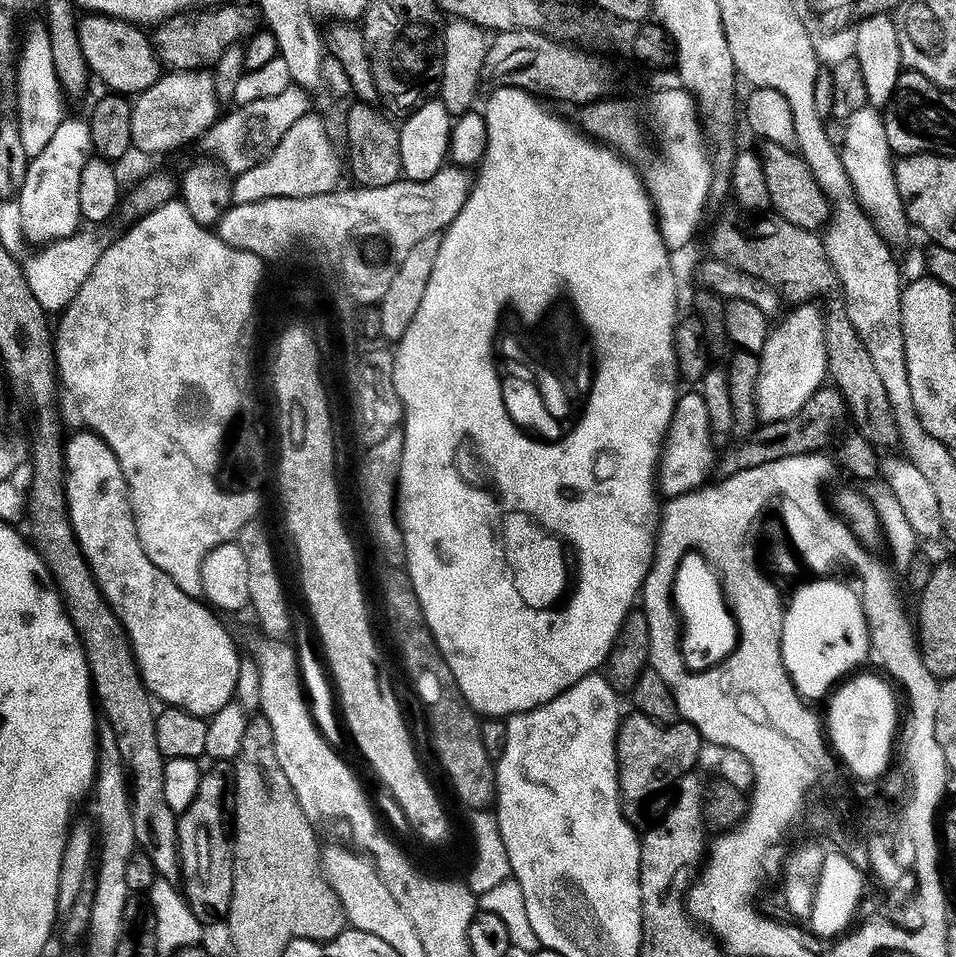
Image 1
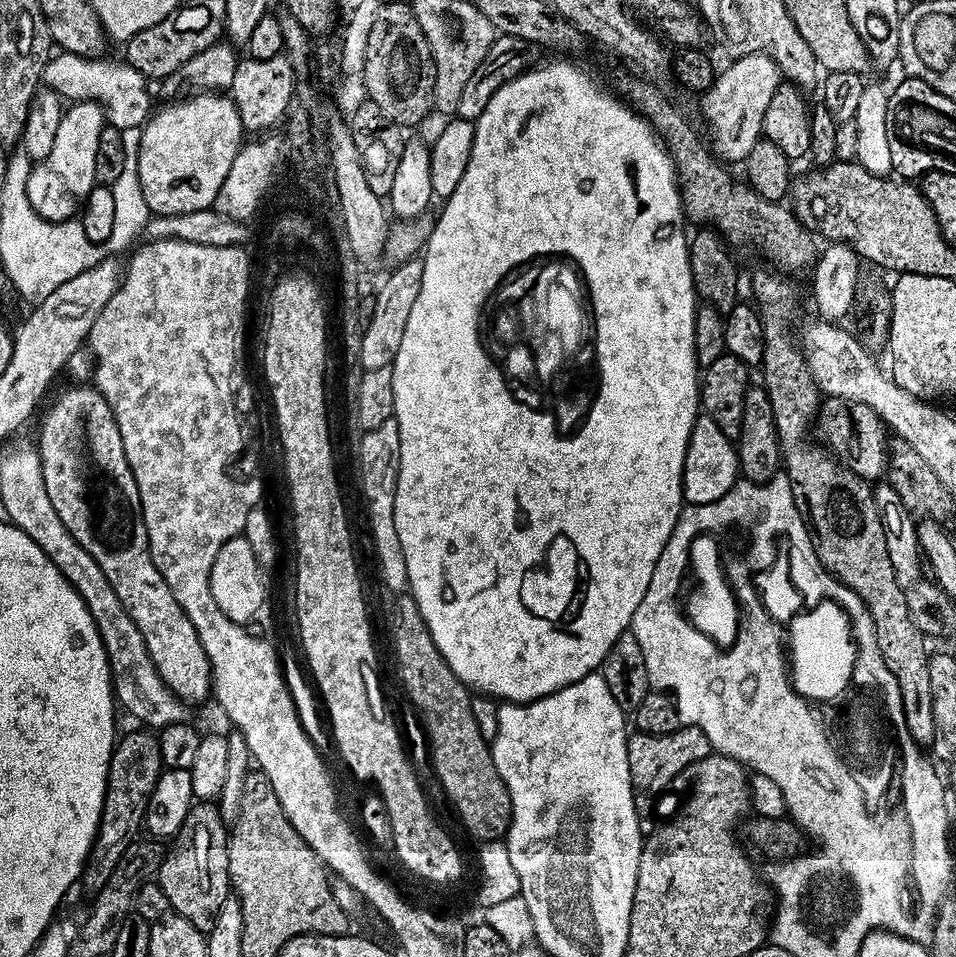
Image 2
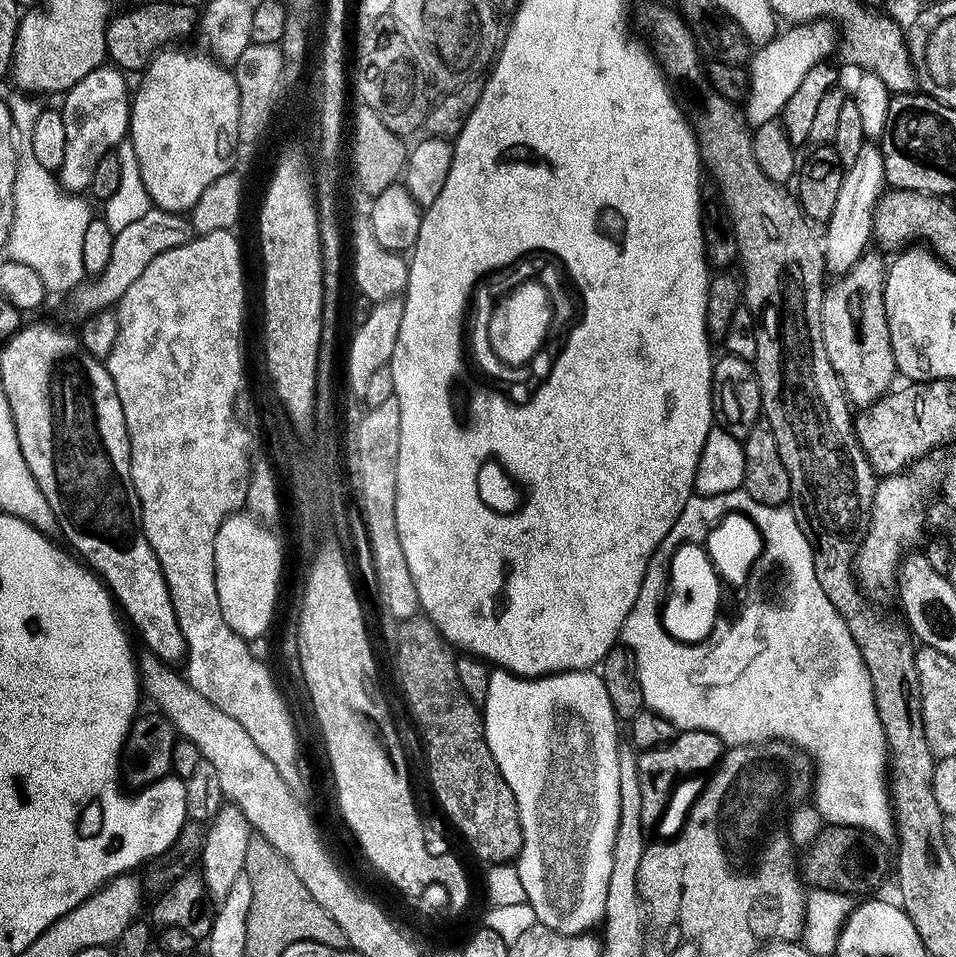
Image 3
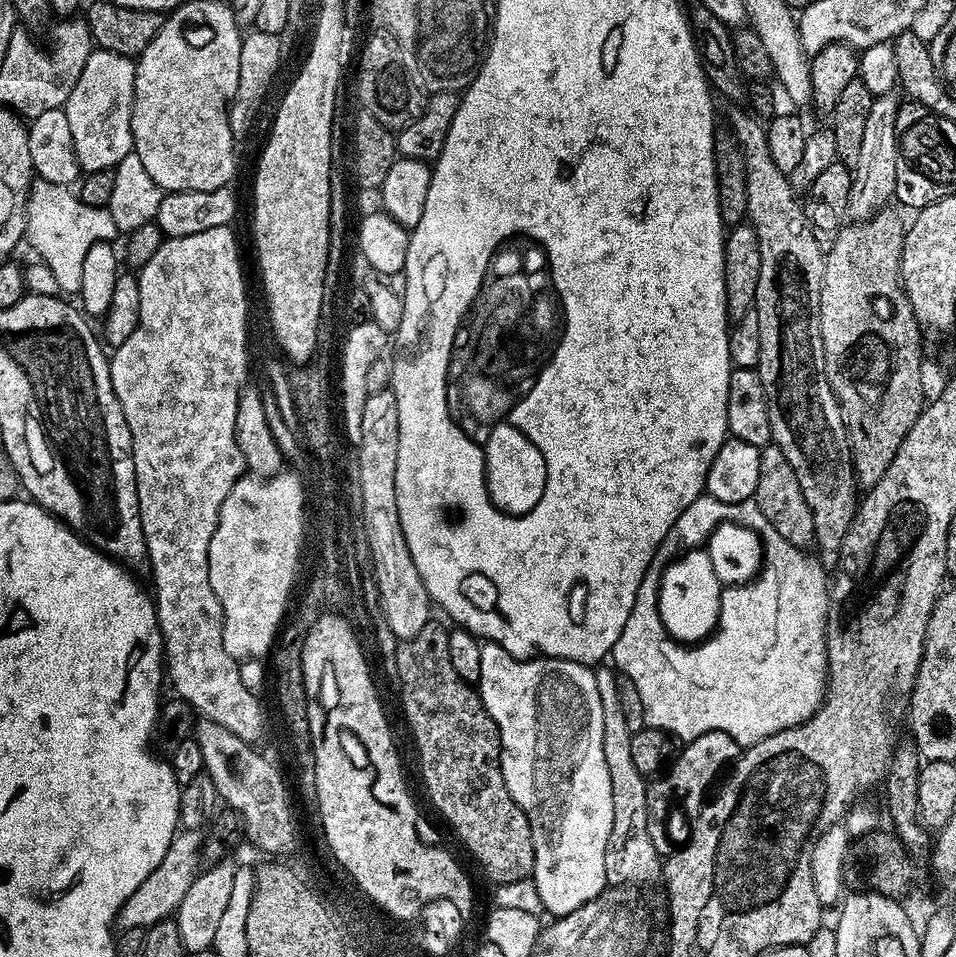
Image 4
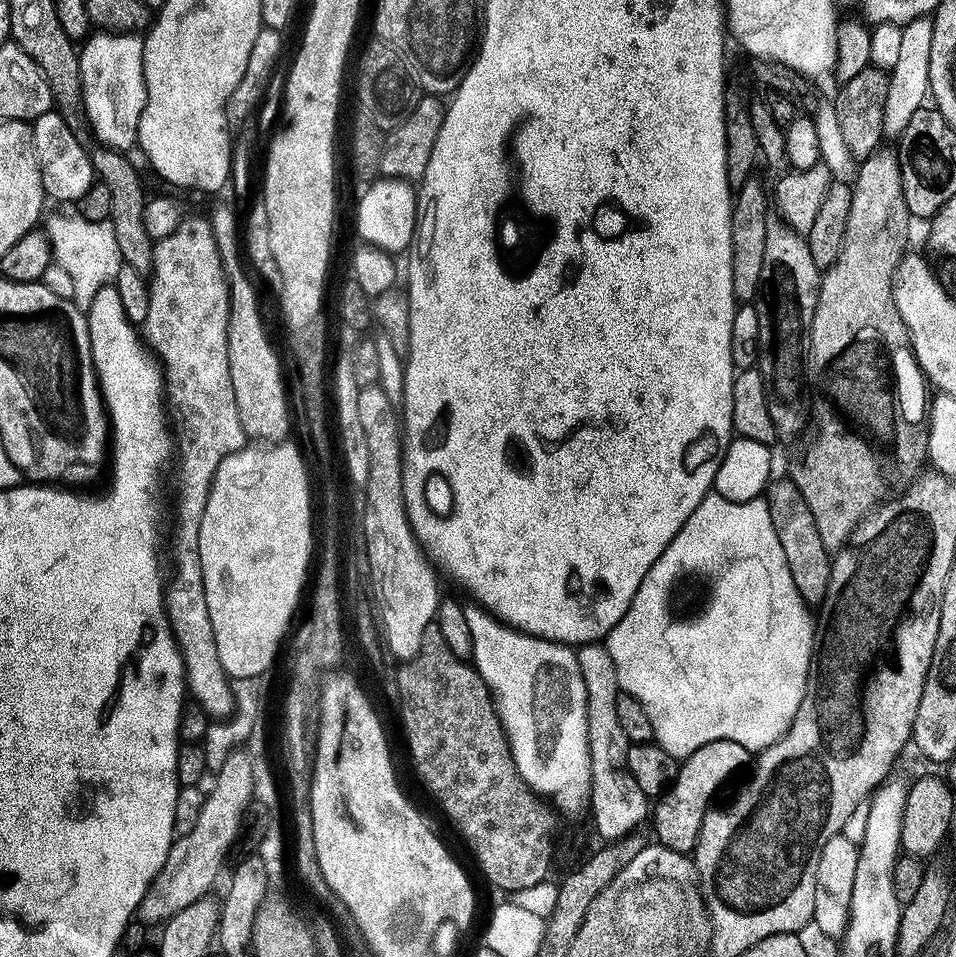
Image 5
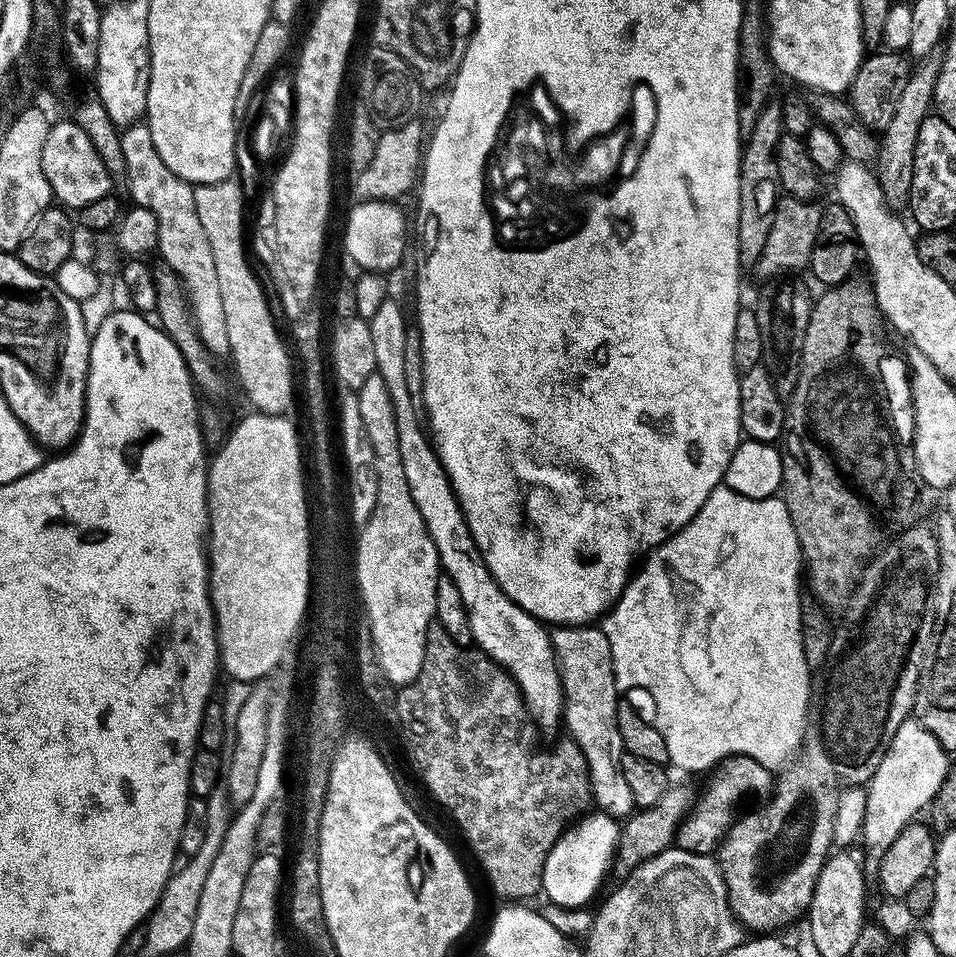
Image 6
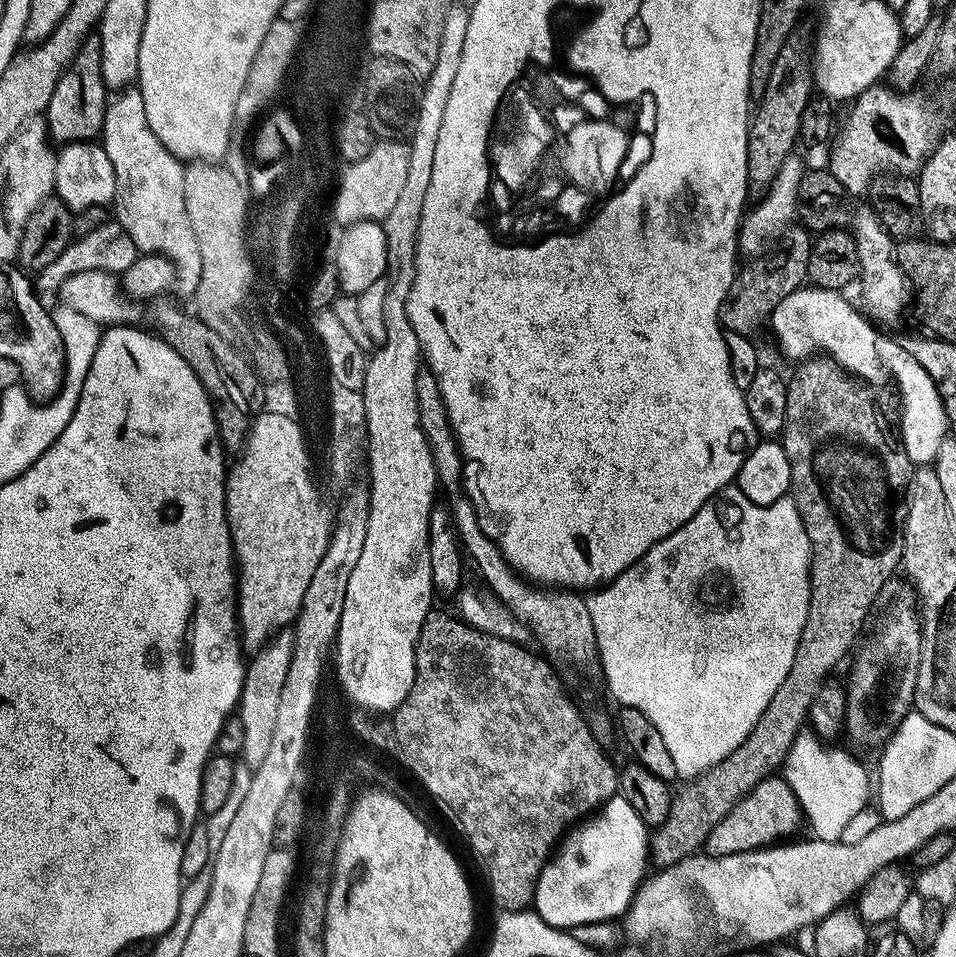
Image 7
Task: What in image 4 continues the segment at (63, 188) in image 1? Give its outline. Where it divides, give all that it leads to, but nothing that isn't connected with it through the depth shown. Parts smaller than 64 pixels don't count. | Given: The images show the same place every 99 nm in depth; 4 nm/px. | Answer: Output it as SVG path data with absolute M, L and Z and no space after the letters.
M95 49L89 56L72 94L63 107L70 125L70 134L75 147L81 152L98 152L102 154L103 169L115 167L133 149L132 114L135 63L126 56L114 54L104 49Z

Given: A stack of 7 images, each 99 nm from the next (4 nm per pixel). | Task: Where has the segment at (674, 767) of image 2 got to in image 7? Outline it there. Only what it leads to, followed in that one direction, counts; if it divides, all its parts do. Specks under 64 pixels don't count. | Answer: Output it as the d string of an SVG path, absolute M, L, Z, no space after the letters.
M773 774L758 782L758 786L754 786L750 794L743 796L732 807L730 814L726 814L726 818L722 818L722 822L718 822L714 830L710 830L706 852L709 856L729 856L739 852L763 850L775 845L777 841L784 842L795 837L792 835L799 824L802 824L802 813L794 790L785 779Z

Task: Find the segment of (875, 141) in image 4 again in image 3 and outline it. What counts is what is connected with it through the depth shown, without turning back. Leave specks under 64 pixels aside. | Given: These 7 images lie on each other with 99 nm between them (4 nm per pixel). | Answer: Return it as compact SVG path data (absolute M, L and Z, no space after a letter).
M862 154L853 165L846 168L842 178L842 190L838 190L838 202L834 202L834 214L826 221L828 228L822 232L824 267L829 273L843 274L869 251L874 240L872 223L876 217L876 203L886 191L884 158L879 154Z

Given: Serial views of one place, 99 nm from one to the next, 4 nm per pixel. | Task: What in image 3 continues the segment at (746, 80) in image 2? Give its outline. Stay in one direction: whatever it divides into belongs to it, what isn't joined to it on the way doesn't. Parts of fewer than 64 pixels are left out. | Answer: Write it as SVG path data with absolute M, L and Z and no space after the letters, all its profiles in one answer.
M821 20L785 27L785 32L783 29L767 44L757 47L751 53L751 61L746 68L749 94L742 108L749 125L765 124L777 119L783 113L786 102L790 102L790 94L794 94L802 78L806 78L806 70L829 59L828 54L834 44L831 26L831 23Z

